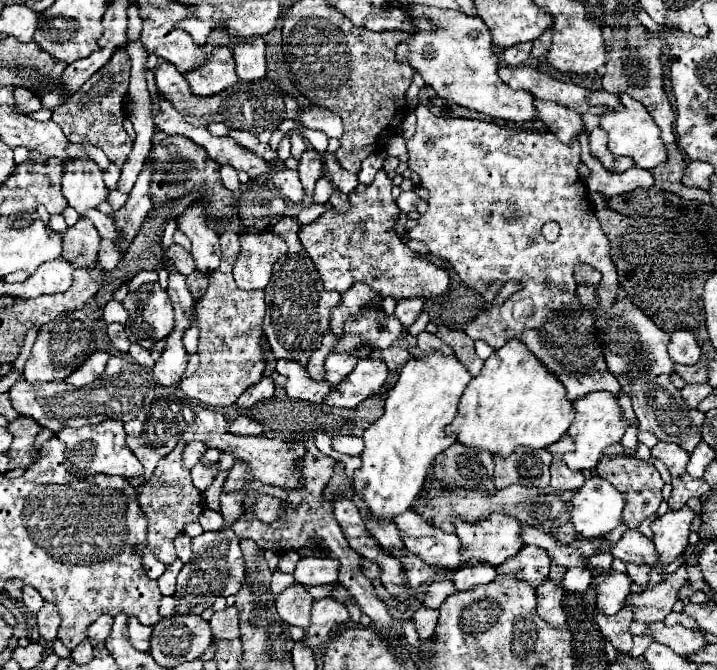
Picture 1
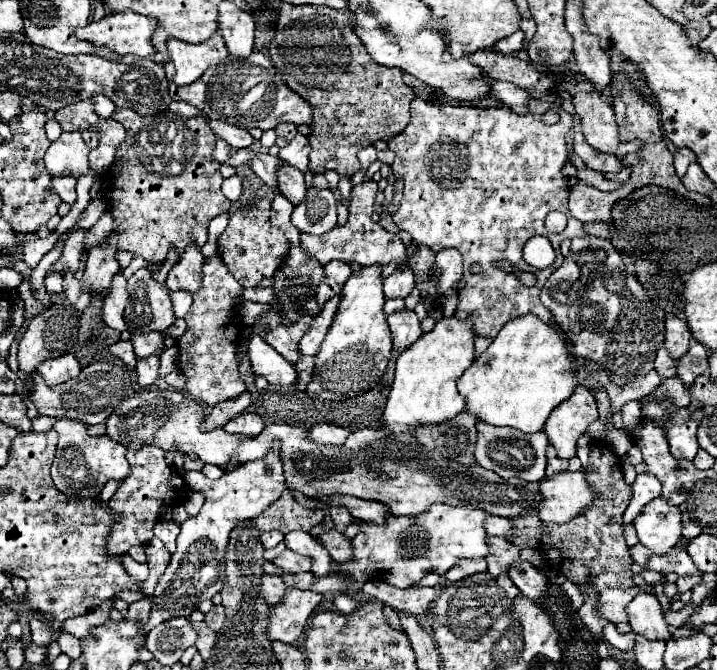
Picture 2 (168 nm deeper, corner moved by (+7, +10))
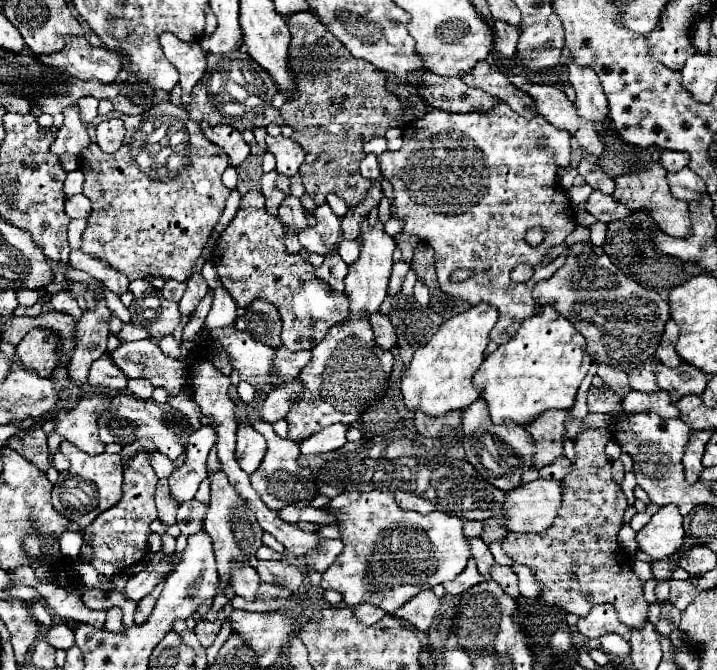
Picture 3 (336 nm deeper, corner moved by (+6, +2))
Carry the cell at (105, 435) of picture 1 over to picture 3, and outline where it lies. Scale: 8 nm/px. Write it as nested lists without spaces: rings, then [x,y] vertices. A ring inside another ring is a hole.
[[[70,442],[60,444],[62,454],[70,460],[70,470],[62,472],[58,484],[52,488],[54,508],[68,520],[76,522],[80,528],[86,528],[94,522],[98,514],[112,508],[122,498],[122,464],[118,454],[96,454],[88,456]]]

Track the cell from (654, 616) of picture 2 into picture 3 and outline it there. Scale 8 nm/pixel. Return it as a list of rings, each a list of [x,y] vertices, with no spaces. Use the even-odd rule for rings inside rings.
[[[606,428],[584,430],[574,436],[576,458],[572,470],[562,480],[562,504],[558,506],[554,524],[538,534],[508,532],[500,546],[514,562],[532,570],[542,588],[538,600],[544,604],[578,616],[590,612],[592,606],[612,604],[622,624],[642,628],[642,624],[648,622],[648,602],[642,594],[642,580],[632,572],[630,560],[620,560],[620,554],[616,555],[620,549],[616,536],[628,504],[622,488],[612,480],[612,462],[605,454],[611,436]]]

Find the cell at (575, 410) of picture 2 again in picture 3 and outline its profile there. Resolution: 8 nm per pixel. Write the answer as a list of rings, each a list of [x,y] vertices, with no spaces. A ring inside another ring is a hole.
[[[550,410],[542,412],[534,424],[526,424],[526,432],[536,442],[534,464],[532,468],[540,470],[550,466],[556,458],[562,456],[562,440],[564,436],[564,420],[568,418],[568,410]]]

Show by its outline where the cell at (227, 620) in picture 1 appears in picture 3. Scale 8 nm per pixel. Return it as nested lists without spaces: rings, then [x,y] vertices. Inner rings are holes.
[[[200,620],[200,622],[196,624],[196,628],[194,628],[194,632],[196,632],[196,636],[198,636],[198,640],[200,640],[200,644],[202,644],[204,648],[212,646],[218,630],[220,630],[220,620],[216,620],[216,622]]]

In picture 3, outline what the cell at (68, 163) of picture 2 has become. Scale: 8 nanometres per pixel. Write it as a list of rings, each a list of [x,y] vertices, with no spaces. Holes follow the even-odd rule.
[[[78,106],[64,108],[64,124],[56,132],[50,152],[58,154],[58,156],[62,156],[62,154],[78,156],[86,148],[86,144],[90,144],[90,140],[88,140],[88,132],[86,132],[86,122],[80,118]]]

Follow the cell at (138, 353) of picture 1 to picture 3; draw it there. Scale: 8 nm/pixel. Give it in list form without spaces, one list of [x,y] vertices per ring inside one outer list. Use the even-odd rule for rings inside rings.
[[[106,353],[93,362],[90,368],[90,384],[102,386],[102,388],[112,388],[112,390],[122,390],[128,384],[128,378],[124,376],[124,372],[118,370],[109,353]]]

